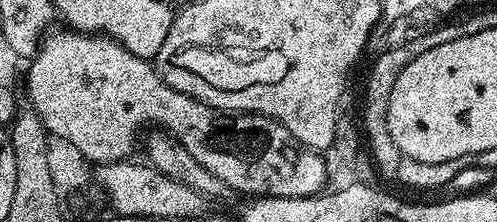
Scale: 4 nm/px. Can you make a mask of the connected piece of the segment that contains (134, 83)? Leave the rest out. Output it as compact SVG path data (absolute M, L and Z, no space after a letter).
M64 30L46 34L41 47L28 64L27 90L31 105L43 121L46 132L50 136L71 141L90 164L128 160L132 156L129 154L133 151L137 134L144 127L153 127L149 129L160 129L182 143L187 153L191 153L191 157L203 165L203 169L227 181L234 193L241 194L242 191L245 197L307 197L322 194L326 190L325 178L329 175L325 168L326 156L310 147L302 147L295 137L291 137L287 128L270 115L216 111L197 99L179 93L174 87L169 87L150 60L135 57L122 43L104 35Z

